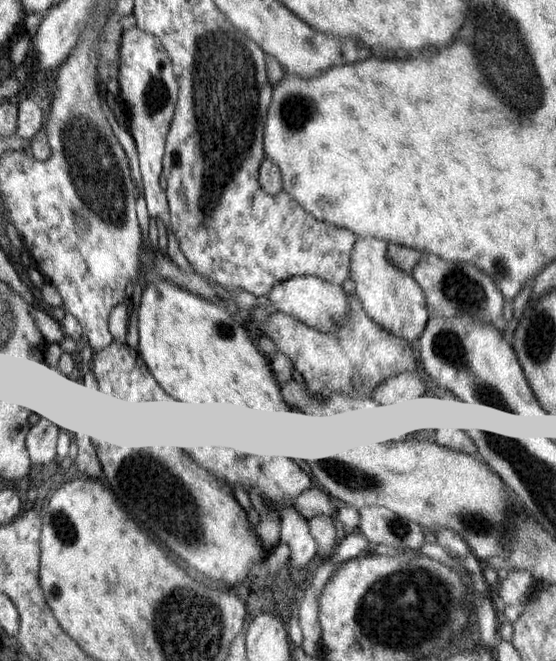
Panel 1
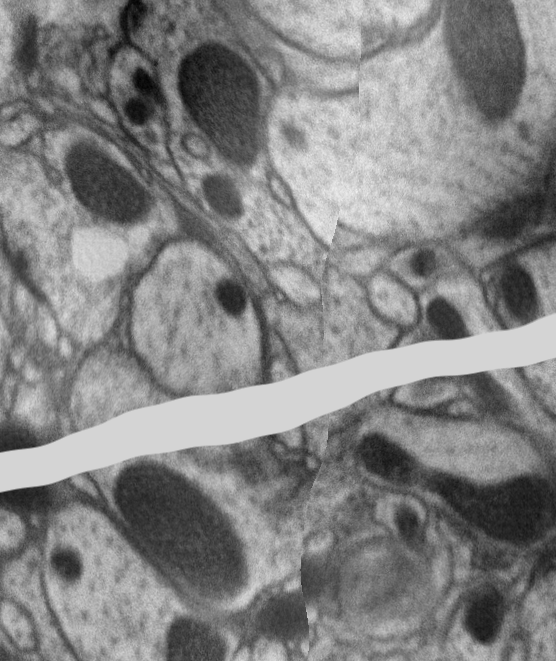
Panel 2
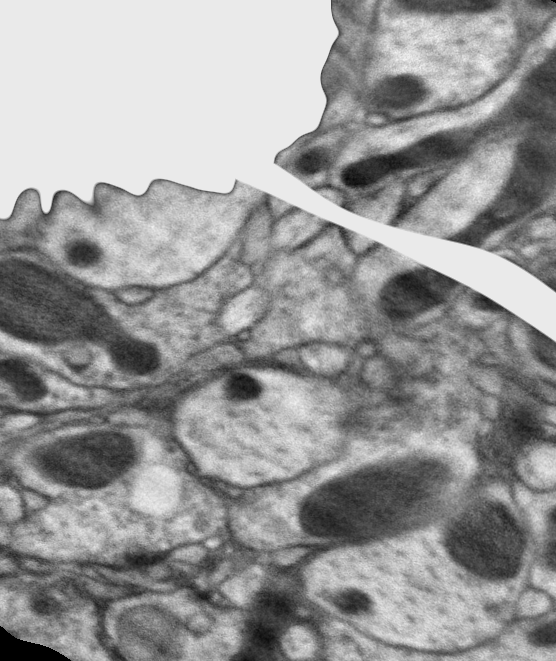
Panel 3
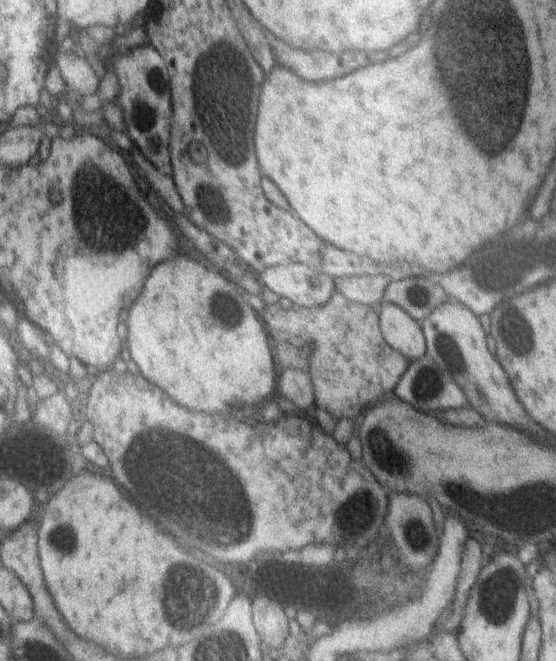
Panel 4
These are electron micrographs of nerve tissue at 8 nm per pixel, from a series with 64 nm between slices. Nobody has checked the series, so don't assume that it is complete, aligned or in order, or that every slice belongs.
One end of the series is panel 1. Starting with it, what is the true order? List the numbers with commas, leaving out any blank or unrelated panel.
1, 3, 2, 4

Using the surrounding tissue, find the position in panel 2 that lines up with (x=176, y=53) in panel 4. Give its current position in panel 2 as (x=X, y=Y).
(x=160, y=53)

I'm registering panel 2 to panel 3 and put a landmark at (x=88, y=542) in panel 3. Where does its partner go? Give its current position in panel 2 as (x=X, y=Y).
(x=18, y=209)

